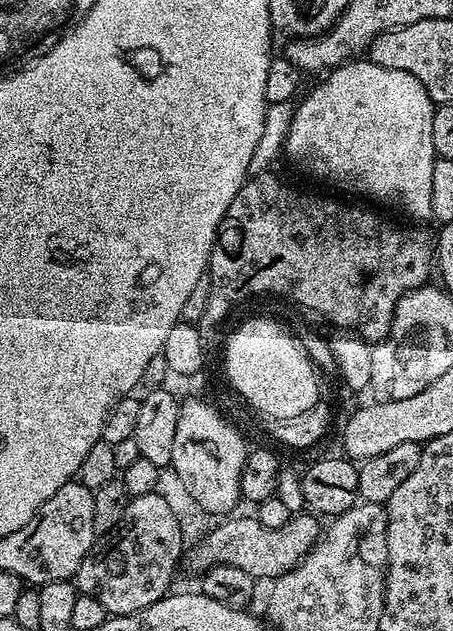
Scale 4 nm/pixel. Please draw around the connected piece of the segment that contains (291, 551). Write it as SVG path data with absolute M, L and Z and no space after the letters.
M309 512L294 513L289 522L283 524L283 528L263 528L263 524L259 524L253 516L233 517L237 516L218 521L221 523L190 554L188 551L187 566L189 562L190 568L197 570L196 572L204 572L212 566L243 568L243 572L247 572L247 576L255 580L276 580L298 566L323 533L323 526L317 523L320 521Z

